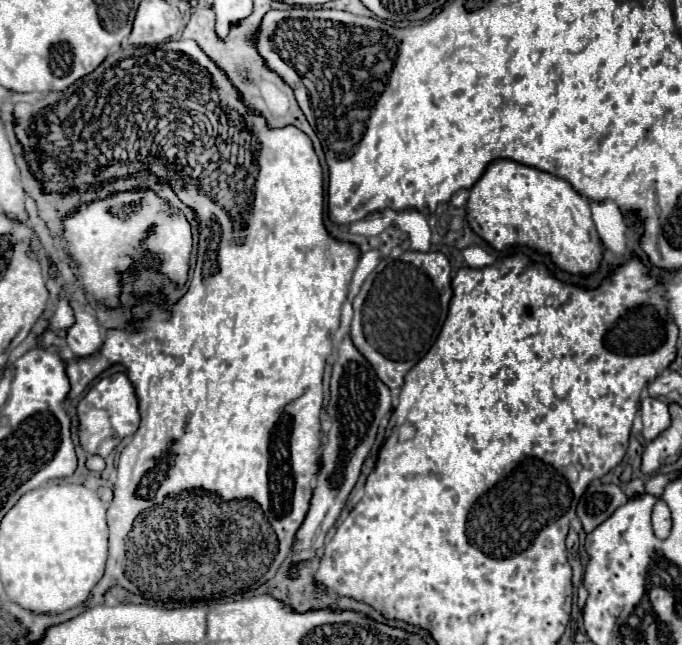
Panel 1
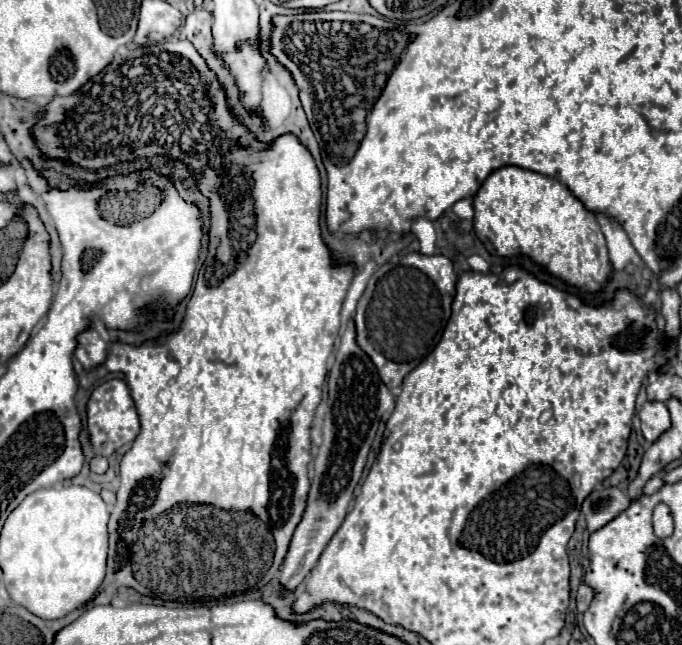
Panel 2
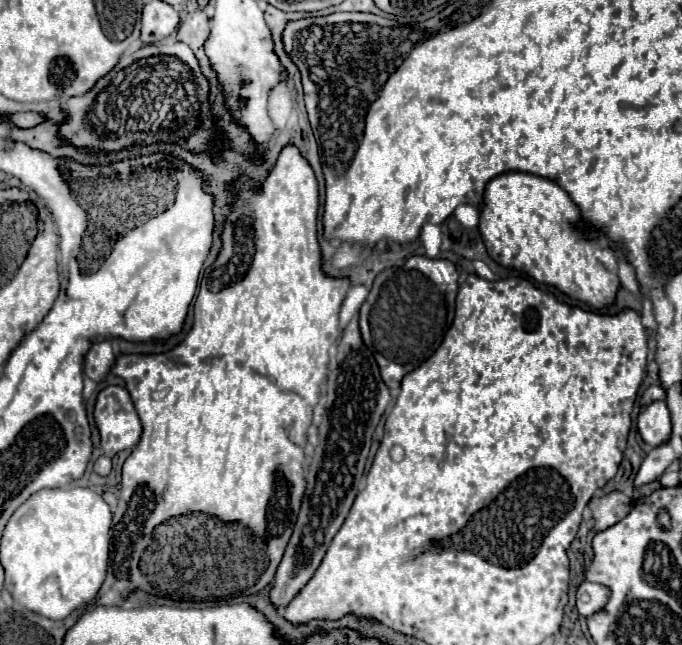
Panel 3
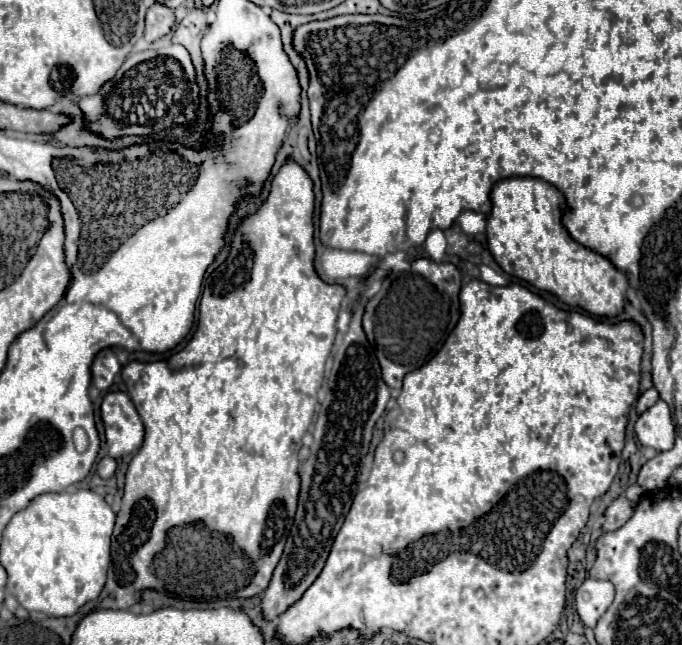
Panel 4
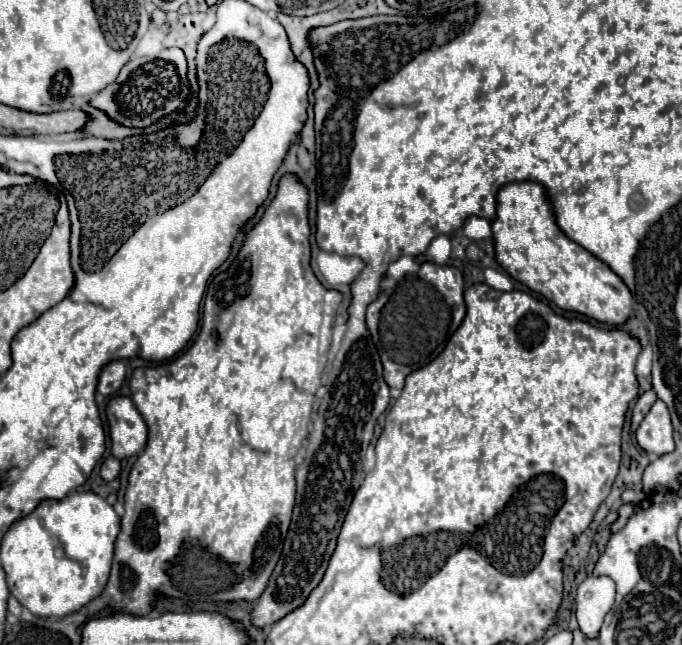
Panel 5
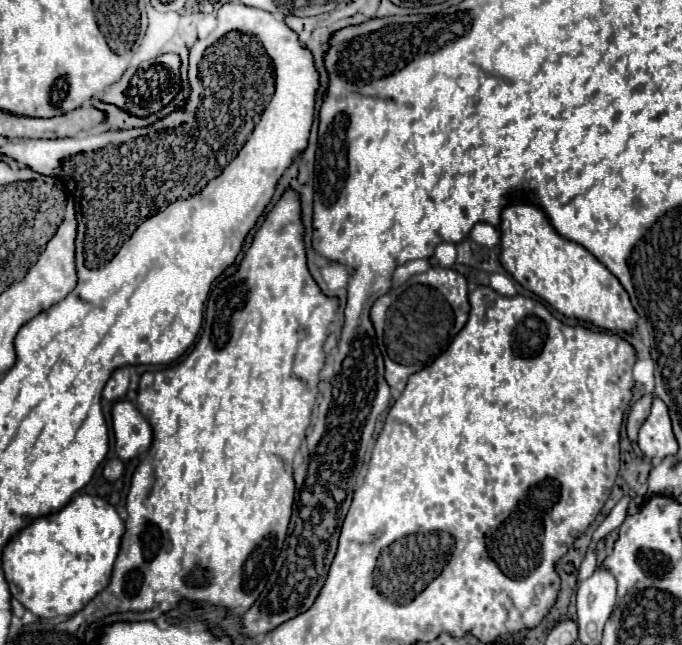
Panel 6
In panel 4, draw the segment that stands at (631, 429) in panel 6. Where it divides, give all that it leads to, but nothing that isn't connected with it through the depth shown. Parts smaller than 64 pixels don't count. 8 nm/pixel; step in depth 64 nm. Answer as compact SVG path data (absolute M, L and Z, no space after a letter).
M648 388L640 398L638 398L638 404L636 404L636 412L642 414L646 408L650 408L654 402L658 402L658 392L656 388Z

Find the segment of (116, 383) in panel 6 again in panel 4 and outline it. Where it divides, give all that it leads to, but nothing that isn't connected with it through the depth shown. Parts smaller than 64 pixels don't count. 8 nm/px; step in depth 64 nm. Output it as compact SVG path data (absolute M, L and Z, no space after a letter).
M104 348L104 352L98 352L96 354L96 360L92 362L92 384L106 392L110 386L112 386L112 380L114 376L120 372L120 362L114 354L112 348Z

